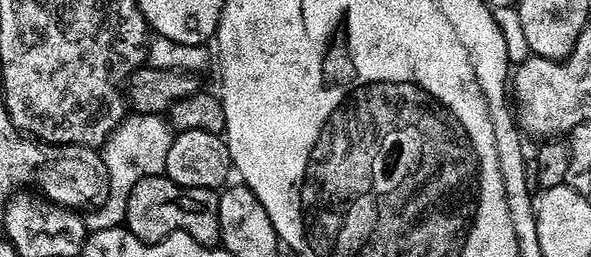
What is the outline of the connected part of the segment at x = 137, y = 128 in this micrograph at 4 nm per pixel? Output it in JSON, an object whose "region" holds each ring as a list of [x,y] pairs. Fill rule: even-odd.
{"region":[[[132,112],[121,120],[100,148],[107,170],[107,187],[102,203],[85,213],[84,225],[87,231],[110,229],[123,223],[130,190],[144,177],[163,175],[173,135],[168,122],[157,113]]]}

